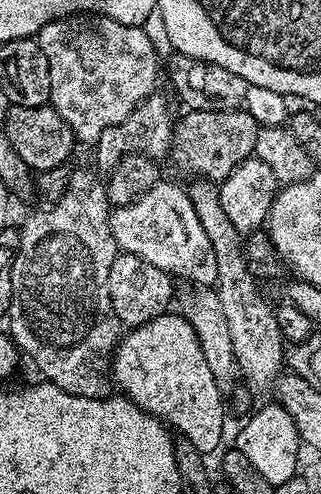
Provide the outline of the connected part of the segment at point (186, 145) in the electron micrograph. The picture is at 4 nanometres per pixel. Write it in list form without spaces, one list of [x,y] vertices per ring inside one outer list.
[[[243,109],[234,111],[188,111],[179,116],[172,133],[173,159],[184,171],[193,171],[201,180],[223,181],[240,163],[253,158],[260,124]]]

